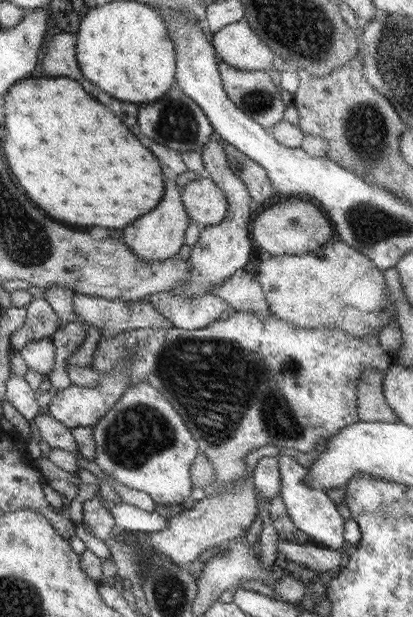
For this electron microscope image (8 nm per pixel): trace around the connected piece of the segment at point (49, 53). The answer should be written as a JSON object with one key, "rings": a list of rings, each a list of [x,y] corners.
{"rings":[[[57,34],[55,38],[51,38],[45,51],[45,58],[41,62],[41,68],[51,78],[67,76],[67,78],[77,80],[95,98],[101,90],[83,78],[79,64],[77,64],[75,38],[77,37],[71,34]]]}

